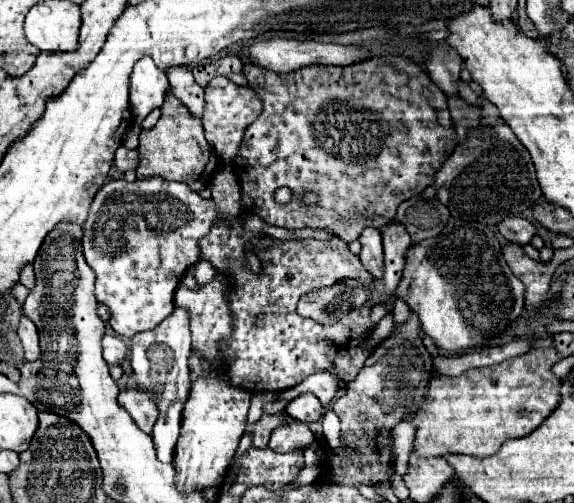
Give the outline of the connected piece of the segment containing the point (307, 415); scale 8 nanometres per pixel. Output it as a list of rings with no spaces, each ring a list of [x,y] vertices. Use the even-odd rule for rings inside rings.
[[[302,393],[296,399],[292,399],[286,405],[286,413],[298,421],[318,421],[324,413],[324,407],[320,405],[320,399],[312,393]]]

